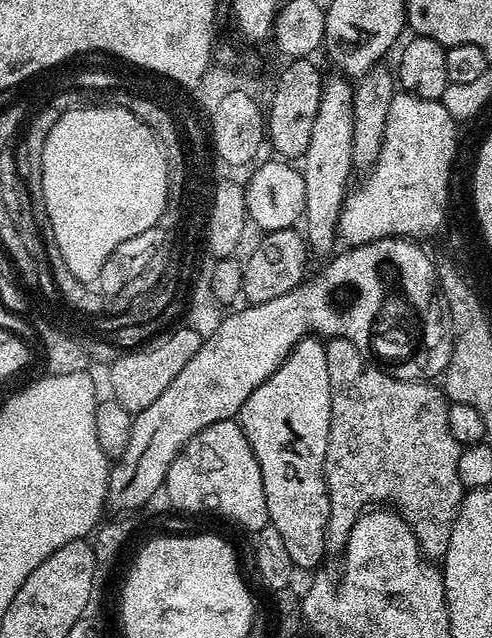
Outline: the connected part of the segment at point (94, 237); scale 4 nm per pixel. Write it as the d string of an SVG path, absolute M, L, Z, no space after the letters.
M109 107L113 108L73 108L70 112L62 111L59 122L55 122L55 126L51 126L51 134L47 134L47 146L43 146L43 202L47 206L49 225L51 230L55 230L55 242L59 246L59 254L63 254L63 262L67 262L67 270L71 270L75 278L86 282L98 279L100 271L103 270L103 264L121 242L158 227L169 198L169 167L165 161L165 153L161 151L161 146L157 142L157 137L139 117L128 112L125 107Z

